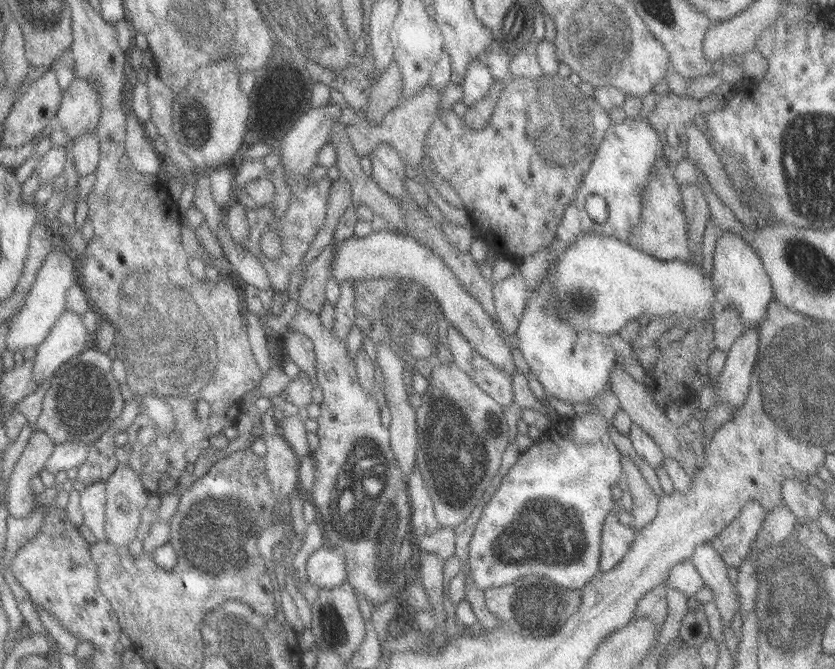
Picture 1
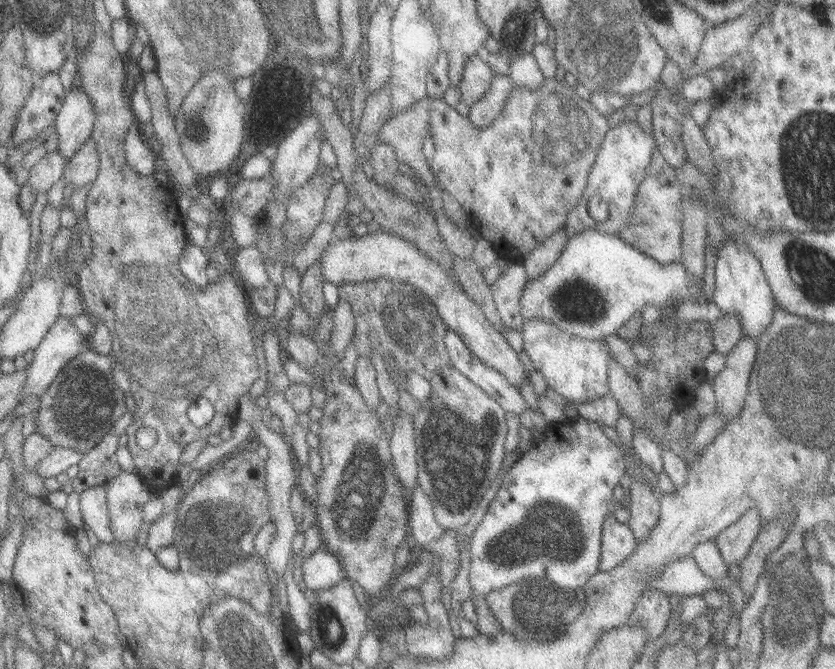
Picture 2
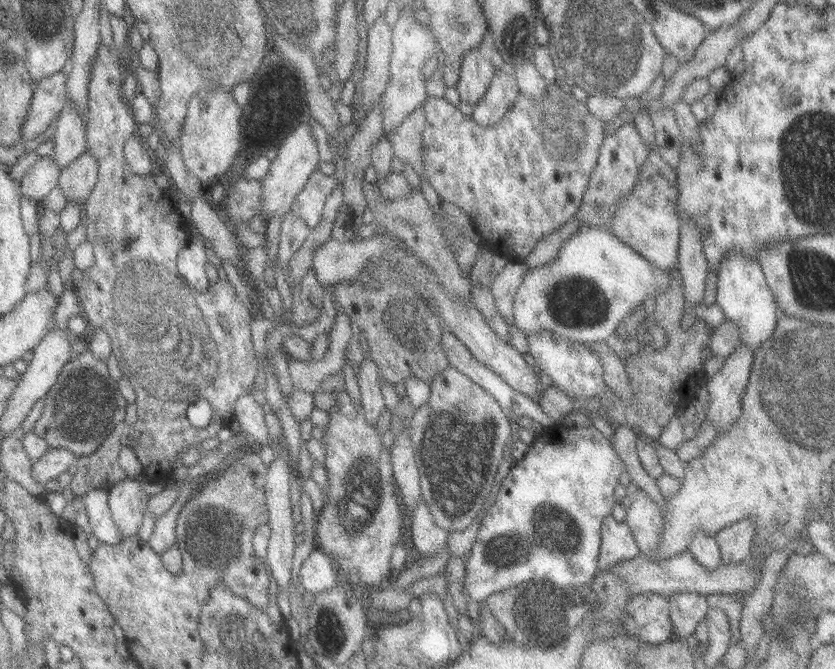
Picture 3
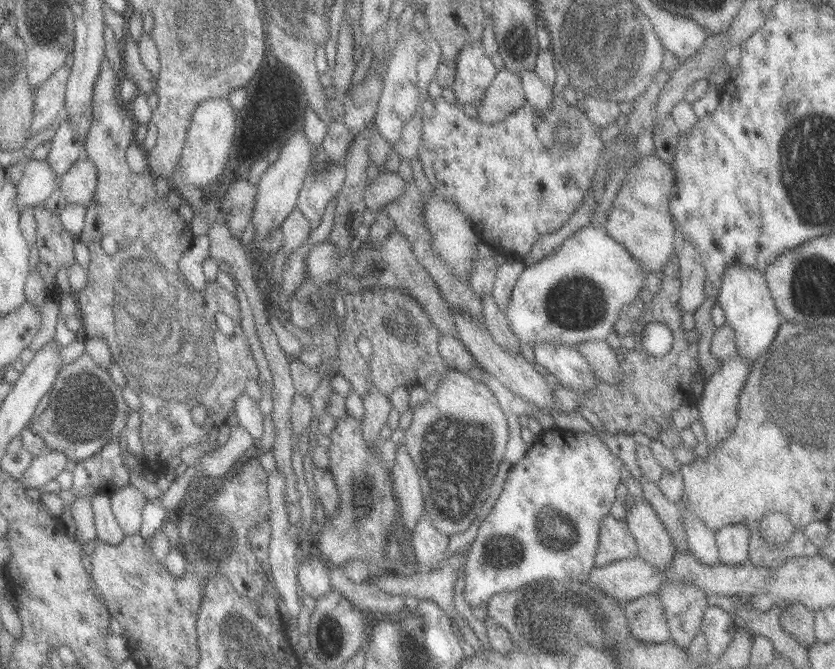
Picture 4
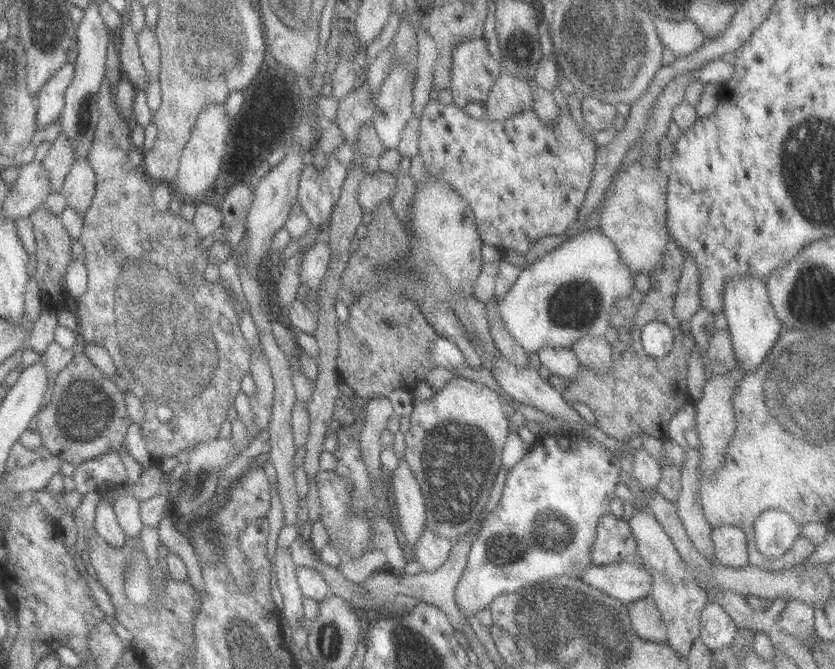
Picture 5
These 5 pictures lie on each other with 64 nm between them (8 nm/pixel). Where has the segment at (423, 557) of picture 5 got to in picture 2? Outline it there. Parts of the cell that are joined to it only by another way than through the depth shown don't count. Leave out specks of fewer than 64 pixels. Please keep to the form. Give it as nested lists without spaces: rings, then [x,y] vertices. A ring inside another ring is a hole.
[[[417,484],[409,492],[409,498],[407,499],[409,514],[407,534],[417,544],[417,548],[423,551],[429,543],[437,541],[443,535],[444,529],[434,521],[431,503]]]

